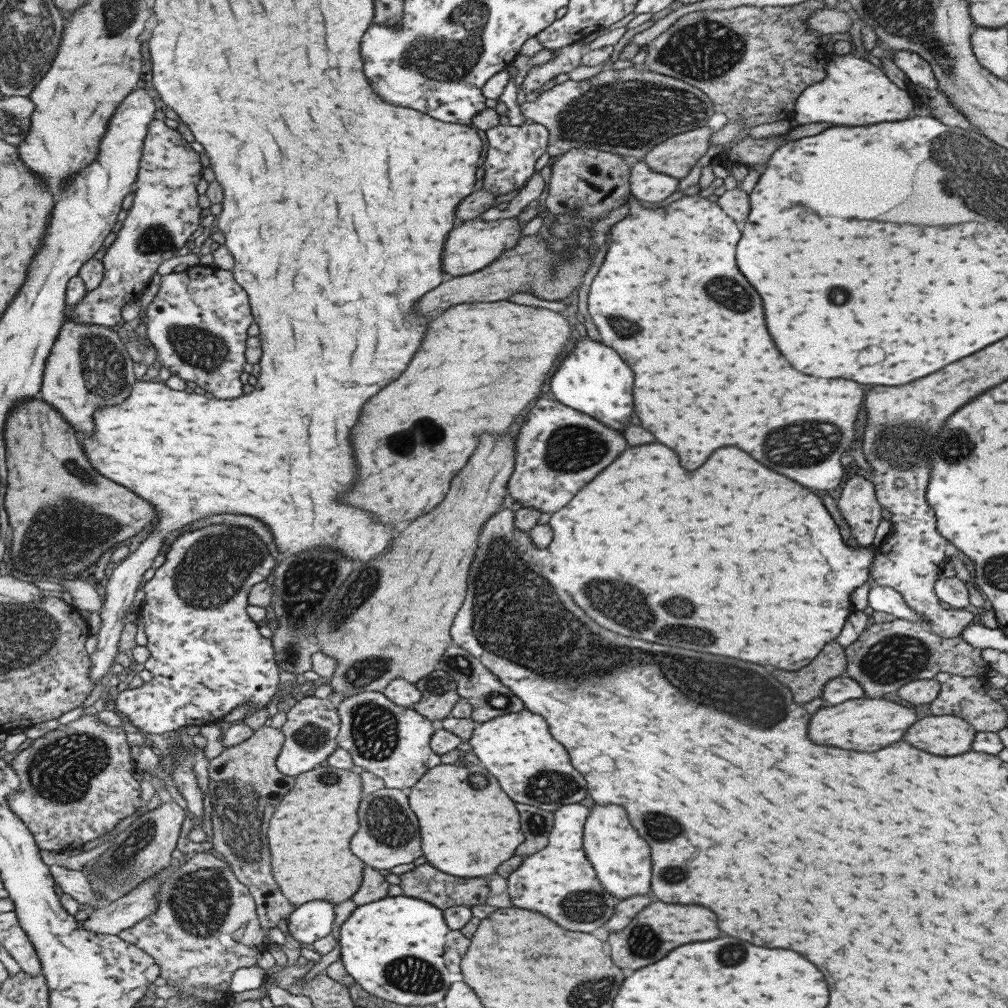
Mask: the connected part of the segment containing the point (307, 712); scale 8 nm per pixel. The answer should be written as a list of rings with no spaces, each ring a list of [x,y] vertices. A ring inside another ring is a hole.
[[[310,696],[302,698],[288,708],[285,712],[287,720],[278,729],[284,736],[283,744],[275,759],[276,769],[281,774],[296,777],[307,772],[323,762],[338,747],[334,738],[339,731],[339,716],[334,705],[330,698]]]

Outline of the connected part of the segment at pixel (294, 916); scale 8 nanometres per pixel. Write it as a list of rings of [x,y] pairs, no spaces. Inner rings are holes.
[[[313,900],[296,906],[286,918],[289,936],[300,944],[327,936],[333,924],[334,905],[336,903]]]

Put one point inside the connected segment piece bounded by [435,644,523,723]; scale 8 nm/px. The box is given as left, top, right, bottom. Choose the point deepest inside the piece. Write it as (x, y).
(480, 688)

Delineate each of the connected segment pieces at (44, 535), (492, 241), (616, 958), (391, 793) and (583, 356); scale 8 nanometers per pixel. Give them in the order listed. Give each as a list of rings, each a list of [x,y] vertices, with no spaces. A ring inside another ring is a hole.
[[[43,399],[16,402],[5,417],[2,433],[6,462],[5,510],[11,526],[8,537],[11,541],[10,559],[13,568],[19,572],[53,575],[57,579],[77,577],[97,560],[97,550],[101,554],[154,523],[156,514],[150,502],[95,474],[95,469],[85,460],[84,449],[80,447],[74,428]]]
[[[516,216],[500,217],[499,220],[481,220],[480,218],[466,220],[461,226],[452,228],[451,234],[445,235],[440,262],[442,271],[450,278],[481,270],[493,262],[504,250],[515,247],[521,238],[519,230],[523,226],[517,223]]]
[[[653,902],[640,910],[621,930],[607,933],[606,950],[615,966],[621,968],[643,968],[647,964],[663,958],[671,948],[683,942],[711,940],[717,938],[719,930],[715,926],[715,914],[703,906],[675,906],[665,902]]]
[[[380,788],[367,794],[364,792],[357,805],[359,828],[349,840],[351,854],[375,870],[389,870],[392,866],[413,863],[419,850],[419,828],[415,813],[411,812],[408,798],[399,789]]]
[[[581,337],[573,342],[573,348],[557,364],[555,372],[549,378],[549,390],[553,398],[559,400],[561,404],[599,422],[605,422],[605,426],[621,432],[633,412],[631,382],[633,382],[631,370],[621,362],[621,358],[611,348],[589,337]]]

